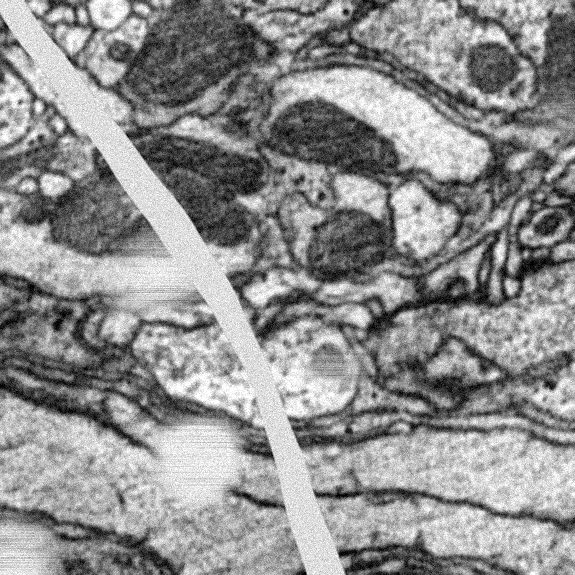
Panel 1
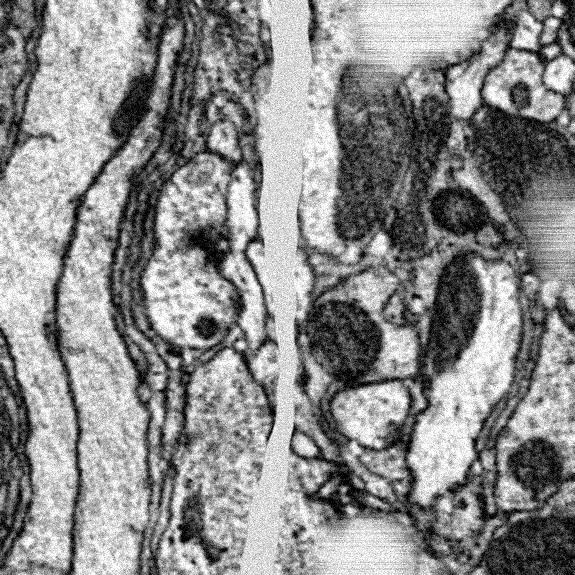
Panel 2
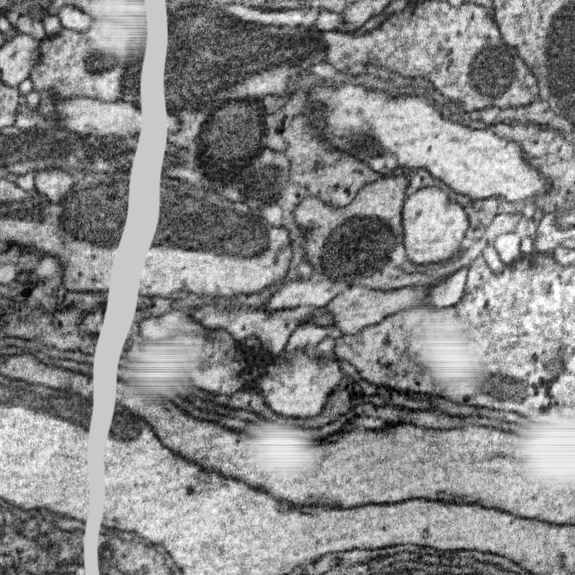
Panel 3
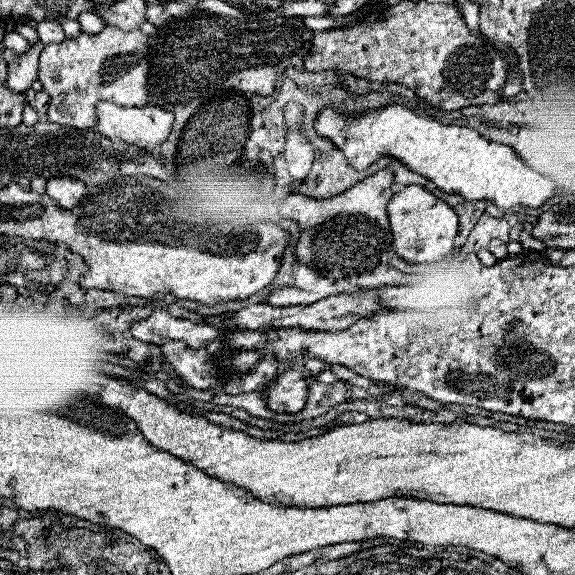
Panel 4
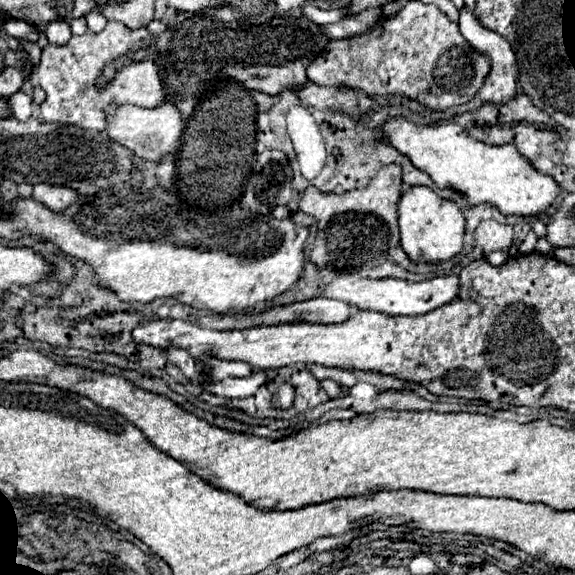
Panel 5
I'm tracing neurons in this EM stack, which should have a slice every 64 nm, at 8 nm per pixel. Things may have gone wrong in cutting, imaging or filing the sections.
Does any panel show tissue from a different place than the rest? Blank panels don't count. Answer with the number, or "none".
none

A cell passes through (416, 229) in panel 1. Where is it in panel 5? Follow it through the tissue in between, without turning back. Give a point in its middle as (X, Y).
(431, 230)

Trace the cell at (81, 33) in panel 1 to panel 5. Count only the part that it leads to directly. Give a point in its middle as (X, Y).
(11, 81)

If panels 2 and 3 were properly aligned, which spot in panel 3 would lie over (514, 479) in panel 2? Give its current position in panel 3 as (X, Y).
(509, 93)

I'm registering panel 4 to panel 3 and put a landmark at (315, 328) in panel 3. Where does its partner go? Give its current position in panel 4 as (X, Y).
(306, 327)

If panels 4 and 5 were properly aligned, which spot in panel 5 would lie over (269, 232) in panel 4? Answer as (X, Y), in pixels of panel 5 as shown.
(283, 233)

